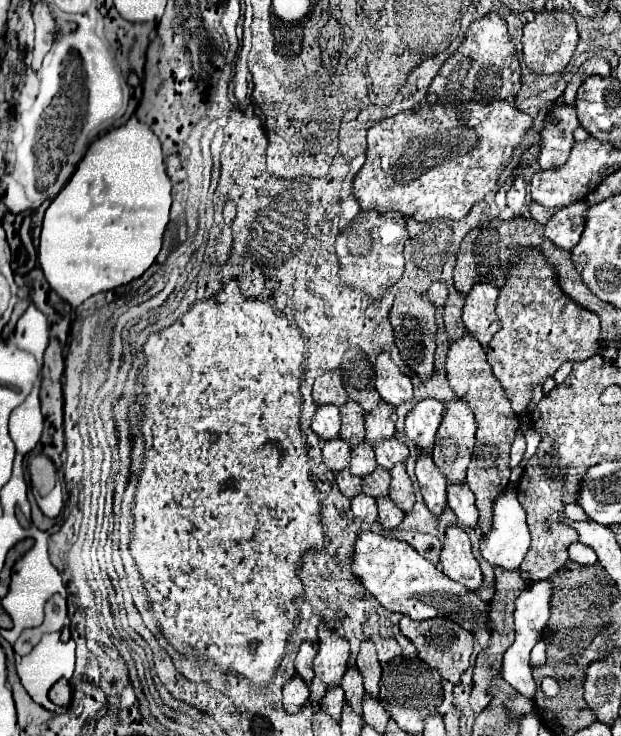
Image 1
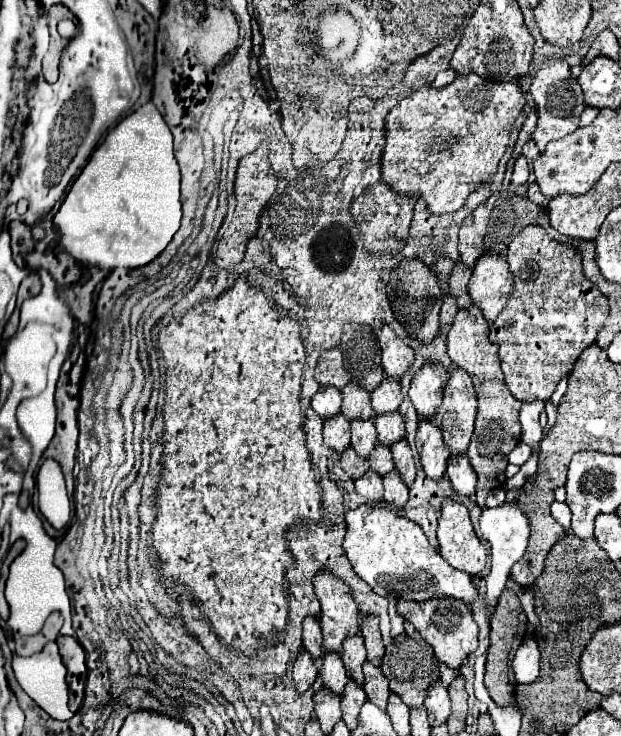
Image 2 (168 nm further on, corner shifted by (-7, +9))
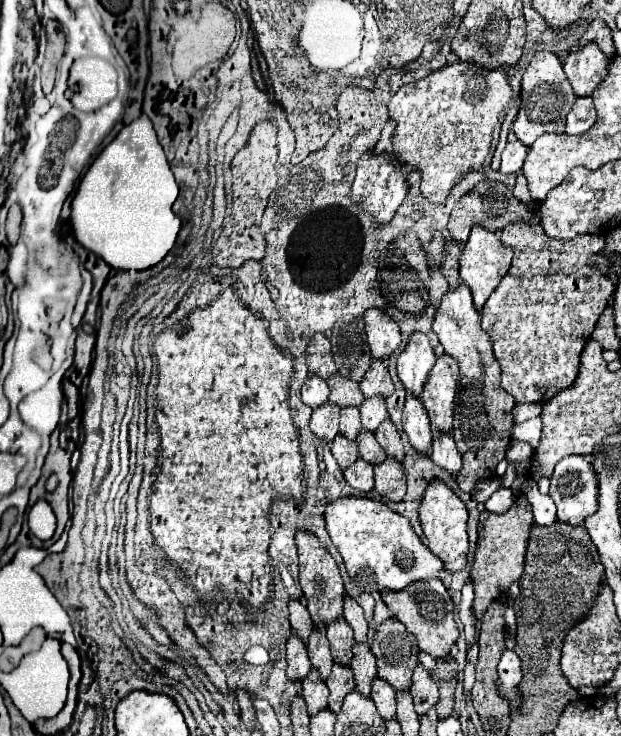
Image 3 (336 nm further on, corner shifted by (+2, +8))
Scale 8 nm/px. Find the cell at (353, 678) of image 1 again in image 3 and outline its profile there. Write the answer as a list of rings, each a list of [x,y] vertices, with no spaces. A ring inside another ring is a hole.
[[[340,618],[340,620],[332,620],[332,624],[326,624],[326,634],[328,634],[334,662],[344,664],[344,666],[350,664],[354,636],[352,636],[352,628],[348,628],[346,620]]]

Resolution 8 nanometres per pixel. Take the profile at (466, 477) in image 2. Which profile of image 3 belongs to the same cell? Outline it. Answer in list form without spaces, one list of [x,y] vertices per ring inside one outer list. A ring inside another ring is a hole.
[[[434,434],[432,438],[432,448],[430,448],[430,458],[446,468],[450,474],[458,474],[458,470],[462,468],[462,458],[460,452],[456,450],[456,444],[452,440],[452,434]]]

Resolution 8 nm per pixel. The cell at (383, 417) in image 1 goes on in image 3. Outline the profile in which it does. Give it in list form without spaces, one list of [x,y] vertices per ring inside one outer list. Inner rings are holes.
[[[372,360],[368,372],[364,374],[364,378],[360,382],[360,390],[366,398],[370,398],[370,396],[388,398],[394,392],[394,384],[392,384],[392,378],[388,374],[384,360]]]

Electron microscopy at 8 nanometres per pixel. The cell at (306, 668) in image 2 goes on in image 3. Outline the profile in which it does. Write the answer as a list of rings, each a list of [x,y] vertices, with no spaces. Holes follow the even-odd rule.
[[[290,636],[288,642],[286,642],[286,658],[288,658],[288,678],[292,680],[302,680],[312,664],[310,664],[310,658],[308,658],[308,652],[306,652],[306,644],[298,638],[298,636]]]

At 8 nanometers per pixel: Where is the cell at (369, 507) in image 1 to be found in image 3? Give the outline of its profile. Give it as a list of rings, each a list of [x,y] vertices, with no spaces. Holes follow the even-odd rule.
[[[358,458],[352,466],[344,470],[344,478],[352,488],[360,492],[370,492],[374,488],[374,466]]]

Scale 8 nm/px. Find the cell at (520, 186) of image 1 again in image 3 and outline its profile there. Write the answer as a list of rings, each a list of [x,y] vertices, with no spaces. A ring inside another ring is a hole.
[[[508,142],[504,152],[502,152],[502,162],[500,162],[500,172],[504,174],[512,174],[512,172],[520,172],[524,158],[526,158],[528,148],[522,142]]]

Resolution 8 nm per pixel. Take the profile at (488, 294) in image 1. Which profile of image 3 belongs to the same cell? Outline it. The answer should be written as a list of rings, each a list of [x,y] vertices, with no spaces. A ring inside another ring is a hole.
[[[474,226],[470,232],[468,242],[464,244],[464,250],[460,254],[460,278],[464,284],[468,284],[468,288],[472,290],[474,296],[474,306],[478,310],[482,310],[484,302],[488,300],[488,296],[496,290],[496,286],[500,284],[500,280],[506,276],[510,262],[512,262],[512,248],[506,248],[500,240],[500,236],[496,236],[494,232],[482,228],[482,226]]]

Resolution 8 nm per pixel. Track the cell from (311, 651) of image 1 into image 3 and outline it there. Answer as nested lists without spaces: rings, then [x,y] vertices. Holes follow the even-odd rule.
[[[290,600],[288,610],[290,610],[290,624],[292,624],[294,634],[306,642],[312,632],[312,626],[314,626],[306,604],[302,600]]]

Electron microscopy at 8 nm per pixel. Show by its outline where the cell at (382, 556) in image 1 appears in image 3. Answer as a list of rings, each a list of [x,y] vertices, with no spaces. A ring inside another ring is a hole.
[[[344,496],[338,498],[336,502],[330,502],[324,510],[326,518],[326,530],[338,548],[338,552],[344,558],[346,570],[352,576],[352,580],[364,590],[364,592],[380,592],[384,588],[388,590],[402,590],[408,584],[416,580],[428,580],[428,578],[438,578],[440,572],[444,570],[444,564],[440,562],[438,556],[434,556],[428,546],[422,544],[422,540],[416,536],[412,524],[408,518],[400,516],[394,512],[388,504],[382,500],[372,500],[372,498],[358,498],[358,496]]]

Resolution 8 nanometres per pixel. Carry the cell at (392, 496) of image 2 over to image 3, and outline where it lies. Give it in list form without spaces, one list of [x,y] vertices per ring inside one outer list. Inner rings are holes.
[[[386,458],[382,464],[374,466],[376,474],[376,492],[392,502],[400,502],[406,494],[406,472],[402,462]]]

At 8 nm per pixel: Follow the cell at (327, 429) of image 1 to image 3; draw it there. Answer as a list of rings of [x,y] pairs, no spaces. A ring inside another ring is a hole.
[[[308,376],[302,386],[302,402],[310,408],[318,408],[320,404],[328,402],[328,384],[320,376]]]

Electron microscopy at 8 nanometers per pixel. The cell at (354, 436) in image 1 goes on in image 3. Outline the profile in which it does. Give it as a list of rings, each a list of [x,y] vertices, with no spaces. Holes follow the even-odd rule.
[[[340,374],[330,376],[326,382],[330,386],[330,402],[332,404],[336,404],[340,408],[344,408],[348,404],[352,404],[352,406],[360,406],[362,404],[364,396],[362,396],[362,392],[358,388],[358,382],[348,380],[348,378],[340,376]]]

